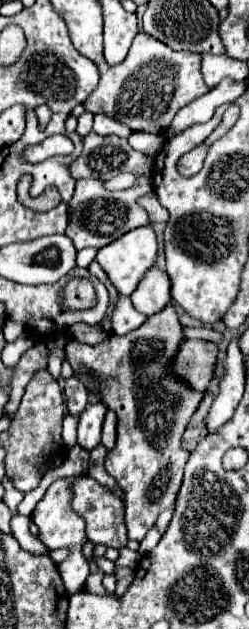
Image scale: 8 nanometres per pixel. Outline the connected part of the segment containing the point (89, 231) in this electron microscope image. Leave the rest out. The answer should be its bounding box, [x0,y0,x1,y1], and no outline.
[66,174,152,250]

